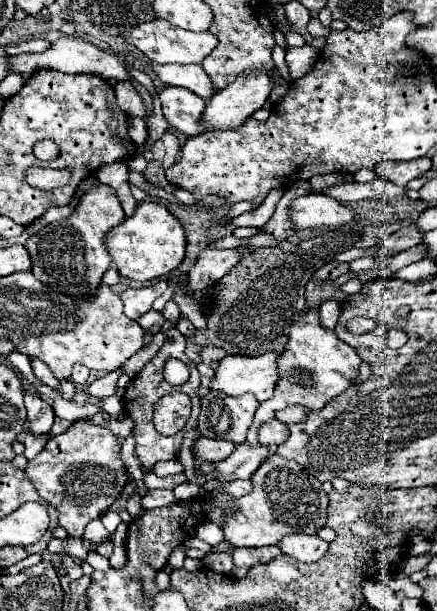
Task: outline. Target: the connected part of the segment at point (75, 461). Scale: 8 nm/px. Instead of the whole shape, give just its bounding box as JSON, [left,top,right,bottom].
[25,422,129,538]

